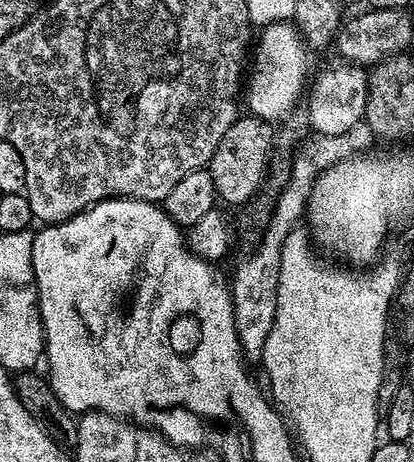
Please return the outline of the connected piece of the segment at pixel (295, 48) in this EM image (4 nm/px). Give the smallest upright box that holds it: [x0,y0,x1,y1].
[245,23,309,123]

